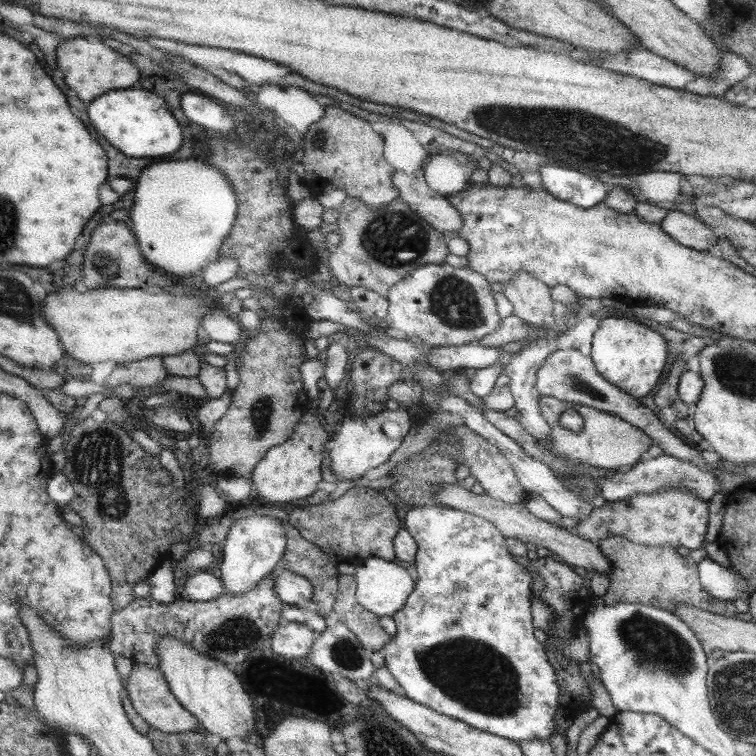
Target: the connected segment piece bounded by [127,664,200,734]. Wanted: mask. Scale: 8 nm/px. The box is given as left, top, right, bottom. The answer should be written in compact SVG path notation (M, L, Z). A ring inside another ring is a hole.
M146 664L134 665L130 678L128 678L127 690L133 708L150 727L170 734L178 734L178 732L187 732L188 730L200 732L197 719L180 705L179 700L172 694L167 678L159 668Z

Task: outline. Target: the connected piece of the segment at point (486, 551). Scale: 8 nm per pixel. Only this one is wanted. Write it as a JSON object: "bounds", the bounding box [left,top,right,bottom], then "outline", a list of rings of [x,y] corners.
{"bounds":[382,504,561,743],"outline":[[[438,504],[407,508],[404,513],[405,529],[417,542],[417,555],[412,563],[416,566],[418,574],[415,592],[407,598],[407,604],[391,616],[396,621],[397,632],[393,634],[394,641],[382,649],[384,659],[386,659],[385,667],[404,689],[406,697],[420,705],[430,707],[431,710],[438,711],[439,714],[447,715],[449,718],[464,722],[478,730],[512,739],[517,743],[524,742],[524,740],[550,740],[550,736],[556,732],[555,715],[560,711],[561,688],[559,680],[556,680],[557,672],[548,658],[547,650],[544,650],[546,644],[540,644],[534,638],[534,626],[532,626],[532,614],[530,614],[530,598],[532,598],[530,582],[533,582],[533,578],[530,578],[530,573],[510,556],[506,537],[500,533],[500,529],[480,515]]]}

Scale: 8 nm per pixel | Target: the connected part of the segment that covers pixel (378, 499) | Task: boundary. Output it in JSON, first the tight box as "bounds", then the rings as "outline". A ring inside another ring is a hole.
{"bounds":[287,486,400,565],"outline":[[[355,486],[336,500],[326,500],[318,505],[287,508],[287,511],[288,521],[300,532],[302,538],[316,544],[328,556],[338,561],[355,565],[372,557],[387,559],[388,562],[392,562],[397,557],[394,542],[396,534],[399,534],[400,520],[394,504],[382,496],[382,491],[376,492],[376,489]]]}

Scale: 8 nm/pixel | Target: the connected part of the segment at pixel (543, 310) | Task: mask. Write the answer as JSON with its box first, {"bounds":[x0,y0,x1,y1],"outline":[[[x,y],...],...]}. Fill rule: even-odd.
{"bounds":[504,271,552,328],"outline":[[[520,271],[512,281],[504,283],[504,296],[514,306],[513,315],[525,320],[532,328],[542,324],[552,312],[550,287],[528,273]]]}

